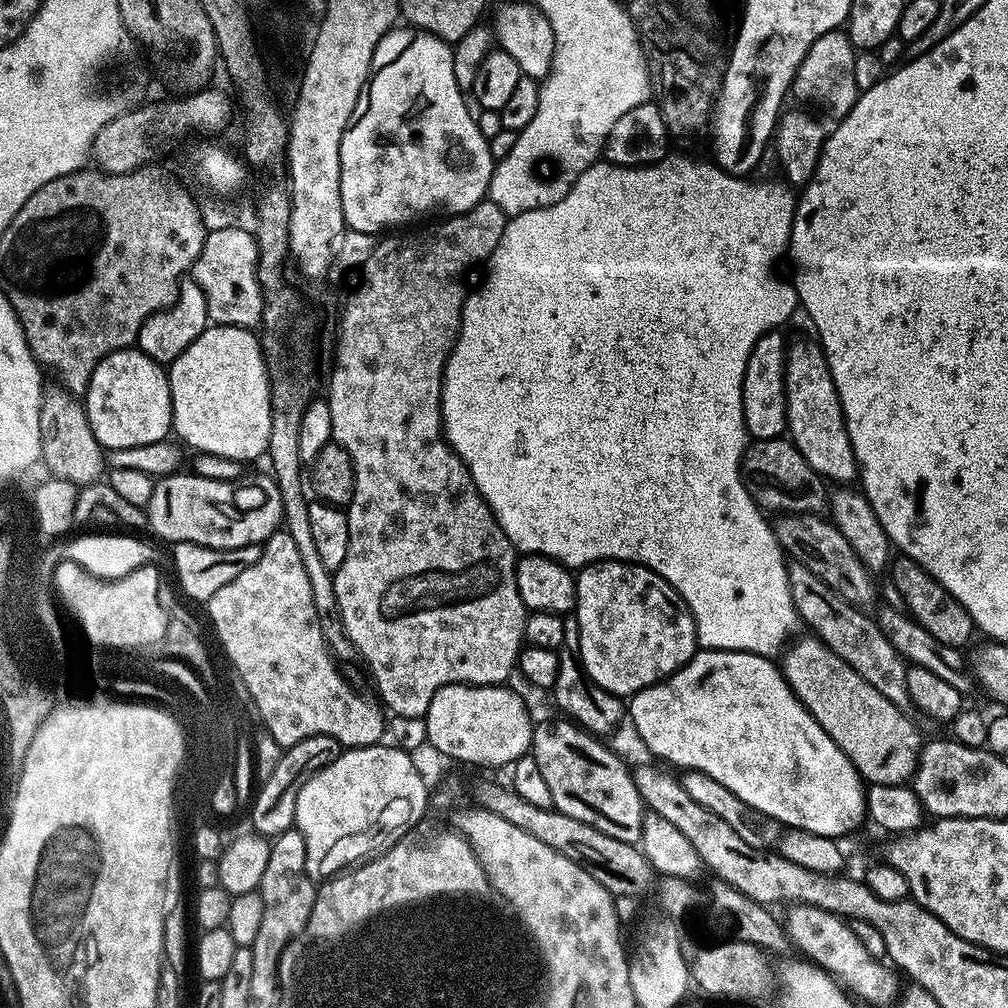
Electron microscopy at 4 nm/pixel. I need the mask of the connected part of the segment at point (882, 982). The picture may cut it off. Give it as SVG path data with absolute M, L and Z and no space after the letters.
M794 904L787 911L784 925L789 941L797 945L811 963L838 979L859 1001L874 1006L894 1006L899 1001L901 975L895 967L870 954L843 917L812 904Z

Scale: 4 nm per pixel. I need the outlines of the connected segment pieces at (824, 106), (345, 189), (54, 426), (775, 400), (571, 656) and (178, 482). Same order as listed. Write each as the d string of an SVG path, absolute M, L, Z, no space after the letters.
M843 31L822 34L810 46L806 58L802 58L802 66L798 66L796 77L792 79L791 95L800 100L809 100L817 104L824 112L829 112L835 118L842 118L856 105L858 89L854 82L854 58L857 49L852 47Z
M397 26L384 35L382 42L378 42L372 59L372 71L368 74L368 83L360 92L358 102L354 106L352 123L345 128L340 143L342 214L345 225L351 231L380 234L383 228L388 228L391 224L408 224L411 220L416 220L419 216L434 211L435 208L441 208L444 214L468 212L475 204L479 204L481 200L487 197L494 161L490 154L488 139L482 134L482 130L478 130L473 109L468 109L468 104L464 101L465 93L458 86L458 82L454 82L452 49L453 45L449 41L442 40L429 32L421 32L411 26Z
M63 386L45 387L40 398L40 455L53 477L77 486L95 484L105 475L106 452L90 430L83 403Z
M779 331L768 332L750 350L750 358L746 362L746 374L742 382L742 406L744 407L744 424L748 435L753 441L775 440L785 435L788 426L788 403L784 397L784 357L786 355L786 340L780 337Z
M575 615L564 616L566 626L566 638L563 648L559 649L560 669L558 670L558 682L554 689L556 704L561 708L565 717L571 718L579 727L589 734L601 734L600 732L612 732L620 723L626 720L626 704L623 699L598 686L584 672L584 663L580 657L580 635L578 634L578 622Z
M173 474L156 480L154 494L146 509L148 528L164 540L172 540L173 545L201 544L207 548L241 548L251 544L263 545L281 527L283 506L275 479L256 480L253 484L230 480L211 480L205 476Z

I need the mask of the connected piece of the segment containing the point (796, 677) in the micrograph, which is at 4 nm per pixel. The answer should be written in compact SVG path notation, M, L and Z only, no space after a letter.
M819 638L800 641L788 654L782 658L782 671L789 686L794 690L794 694L804 703L806 710L834 738L838 750L850 758L850 762L855 766L856 771L869 785L874 784L902 784L907 785L915 777L916 769L920 765L920 752L922 749L922 739L920 732L912 725L912 720L907 715L905 709L894 706L890 698L878 694L858 670L846 666L838 654L834 654L824 645Z

